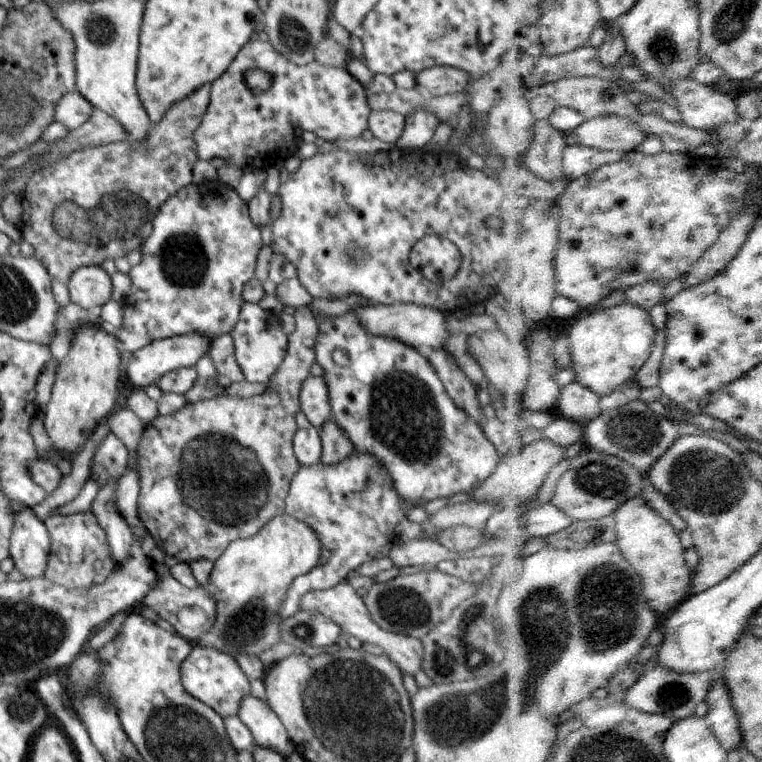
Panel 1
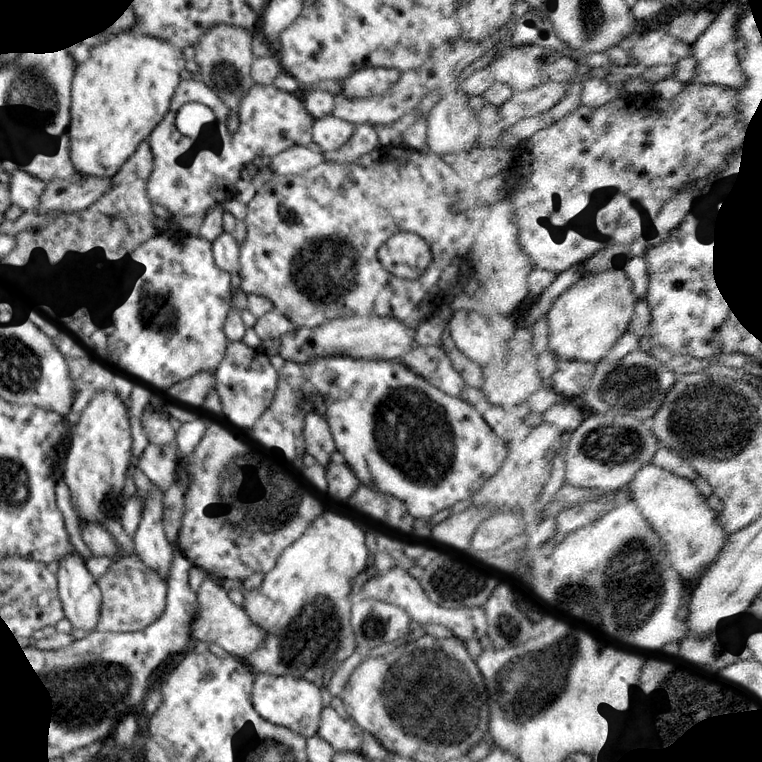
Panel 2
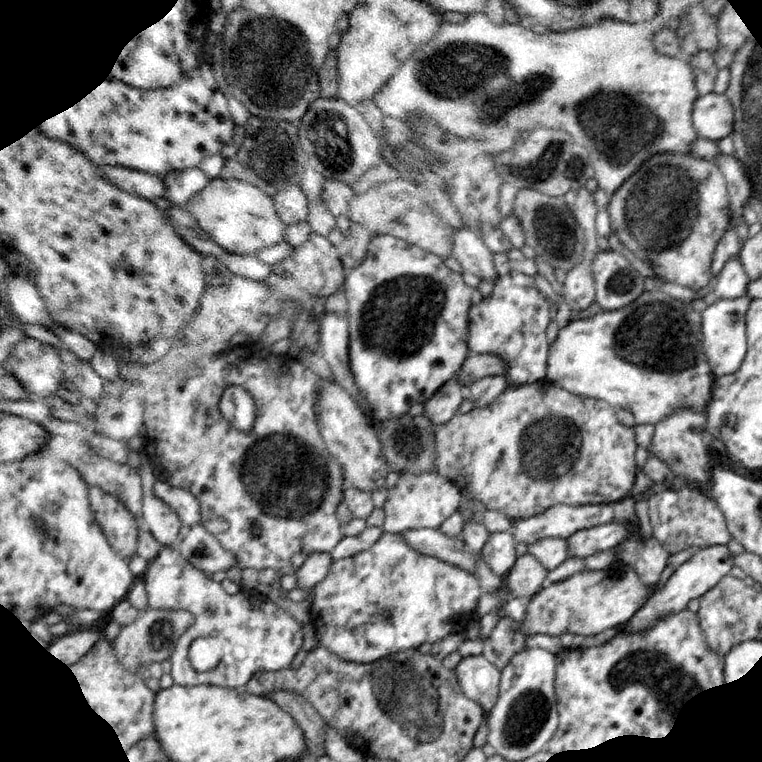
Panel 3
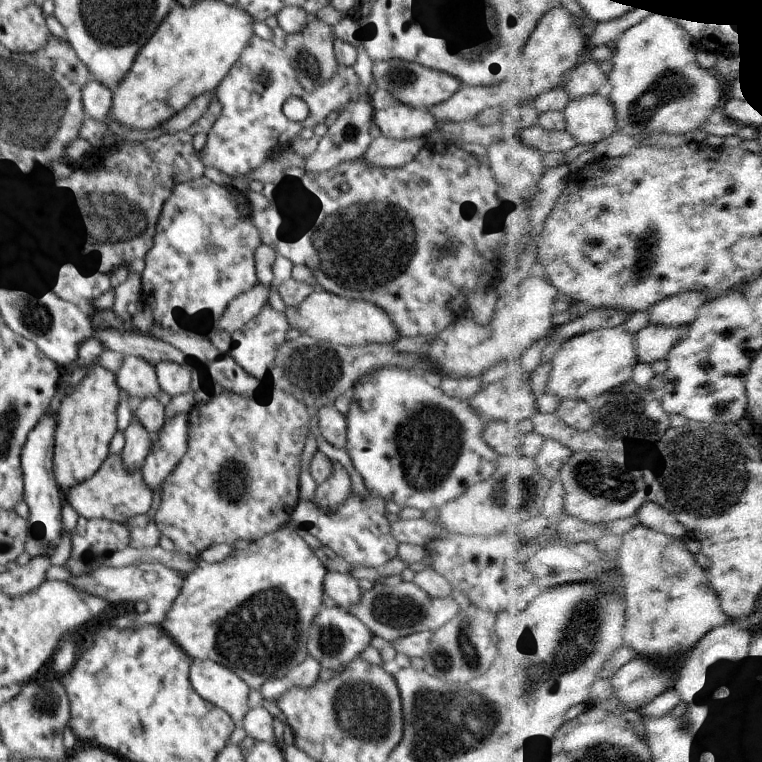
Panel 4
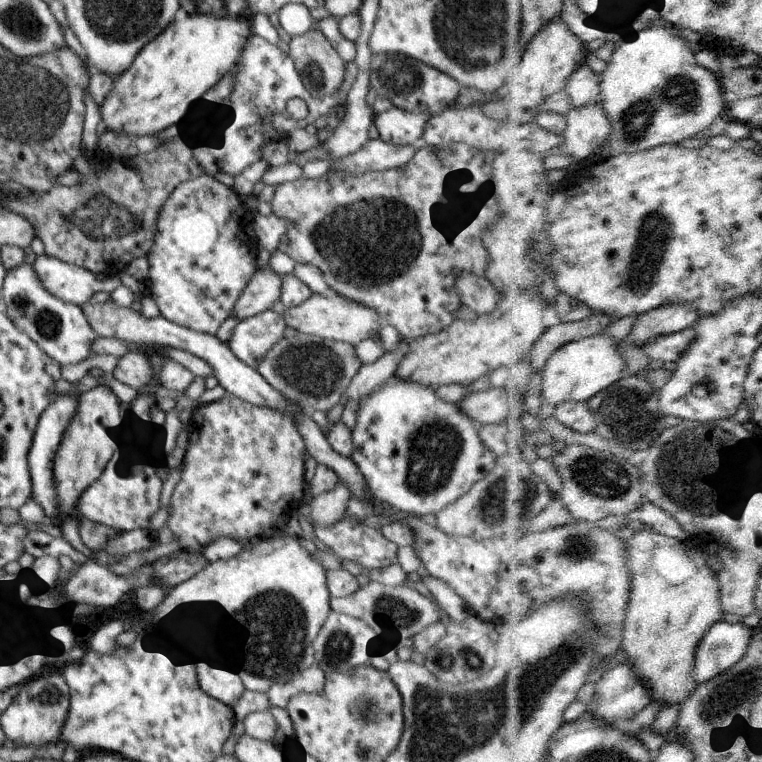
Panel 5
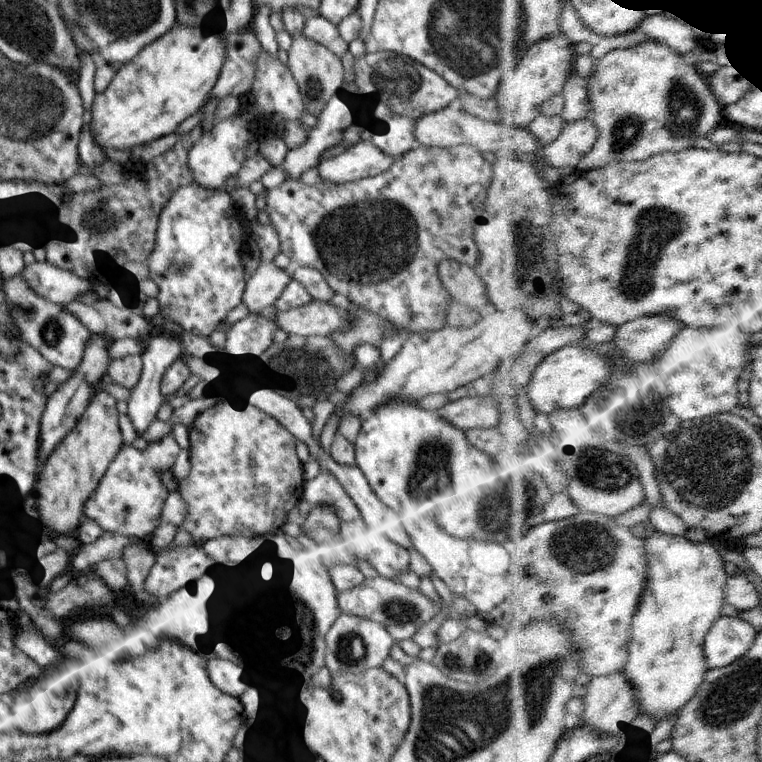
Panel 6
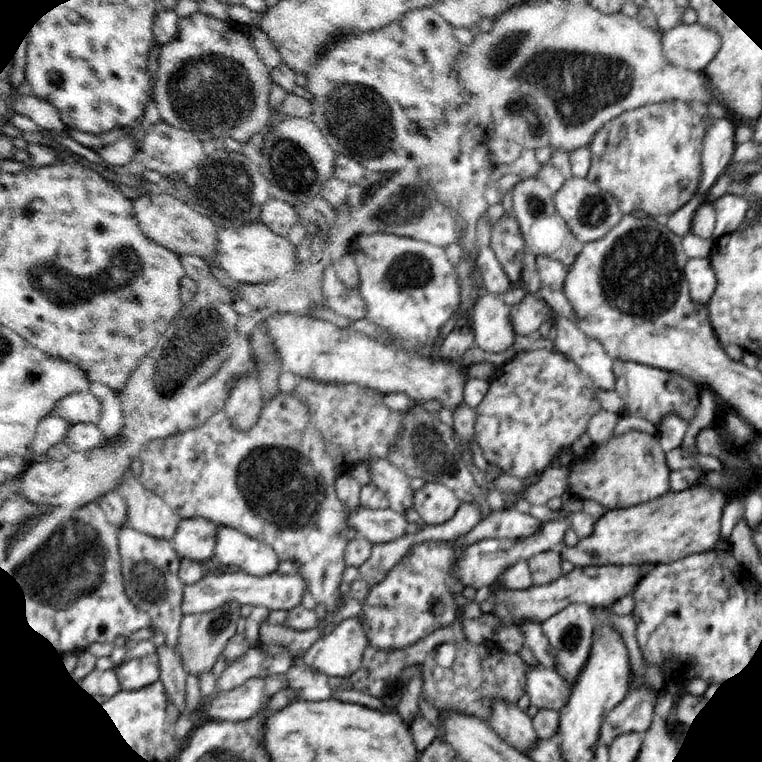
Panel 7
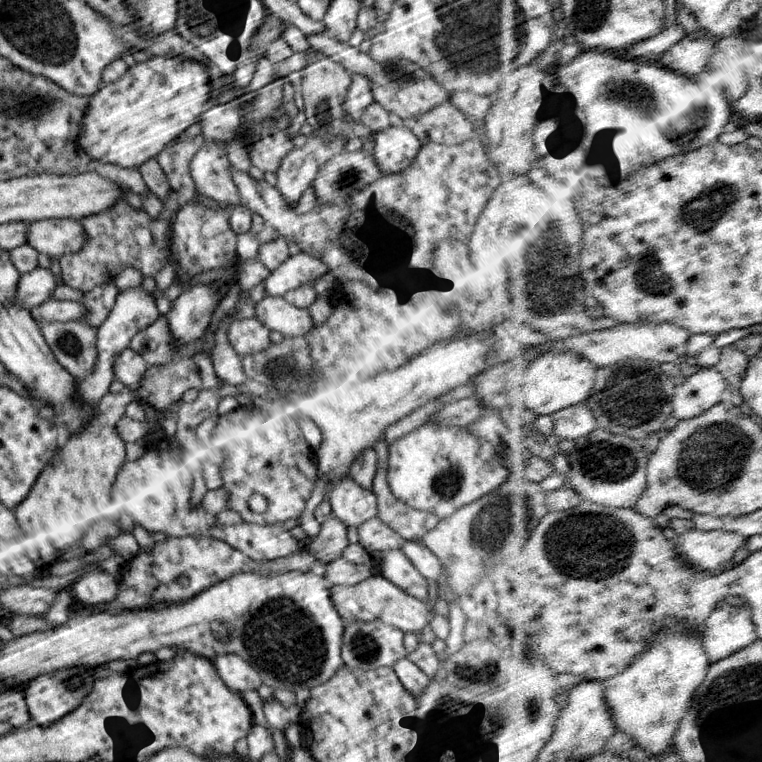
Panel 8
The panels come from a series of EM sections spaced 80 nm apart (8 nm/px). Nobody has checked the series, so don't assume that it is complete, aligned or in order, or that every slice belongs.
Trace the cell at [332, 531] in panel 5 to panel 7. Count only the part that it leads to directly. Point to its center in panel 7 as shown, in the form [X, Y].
[507, 242]

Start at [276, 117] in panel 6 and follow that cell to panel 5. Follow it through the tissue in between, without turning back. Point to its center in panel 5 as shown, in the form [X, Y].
[266, 78]

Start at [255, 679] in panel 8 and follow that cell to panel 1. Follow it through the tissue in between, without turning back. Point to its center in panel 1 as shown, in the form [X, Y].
[214, 678]

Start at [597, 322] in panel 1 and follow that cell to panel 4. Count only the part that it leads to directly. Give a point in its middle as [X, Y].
[595, 363]

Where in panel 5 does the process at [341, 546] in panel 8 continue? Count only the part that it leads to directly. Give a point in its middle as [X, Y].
[326, 510]

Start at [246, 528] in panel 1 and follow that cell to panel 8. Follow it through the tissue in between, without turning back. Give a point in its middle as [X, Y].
[266, 453]

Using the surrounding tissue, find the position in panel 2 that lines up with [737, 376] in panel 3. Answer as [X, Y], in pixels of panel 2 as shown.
[248, 700]

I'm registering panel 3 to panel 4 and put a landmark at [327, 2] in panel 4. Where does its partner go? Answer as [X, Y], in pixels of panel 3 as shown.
[104, 645]

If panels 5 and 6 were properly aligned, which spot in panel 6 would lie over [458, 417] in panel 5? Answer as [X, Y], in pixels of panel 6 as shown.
[453, 420]

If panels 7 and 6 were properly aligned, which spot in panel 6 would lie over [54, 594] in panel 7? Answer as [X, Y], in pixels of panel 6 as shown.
[456, 2]

